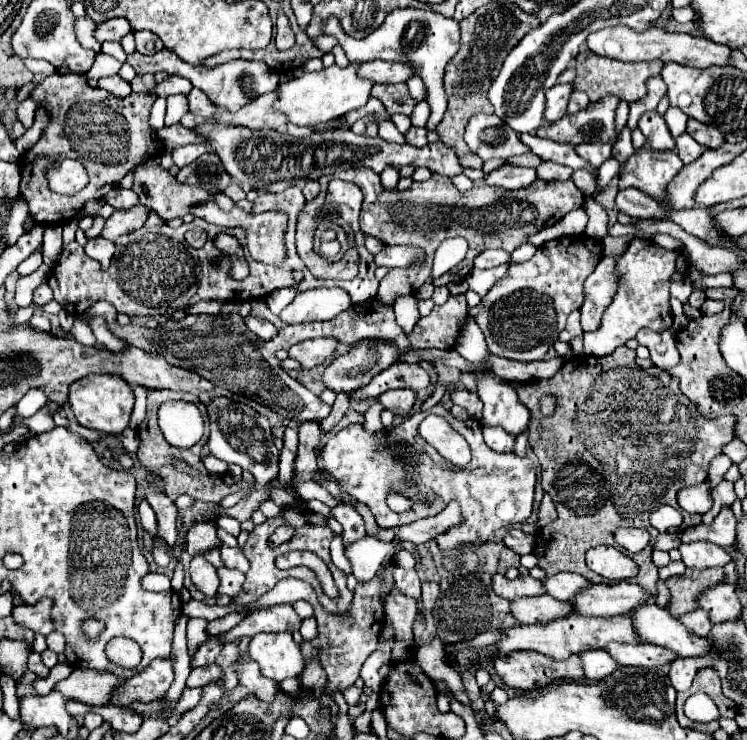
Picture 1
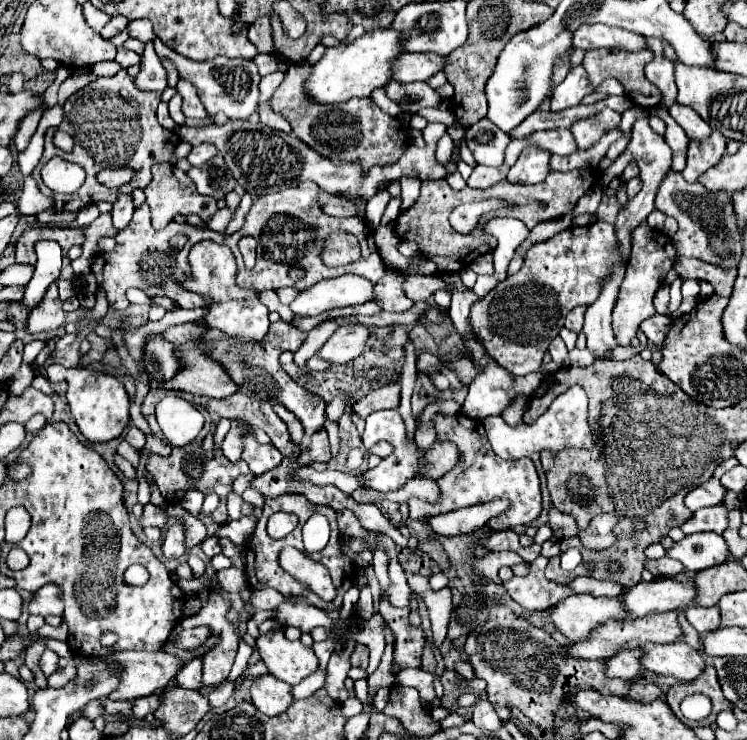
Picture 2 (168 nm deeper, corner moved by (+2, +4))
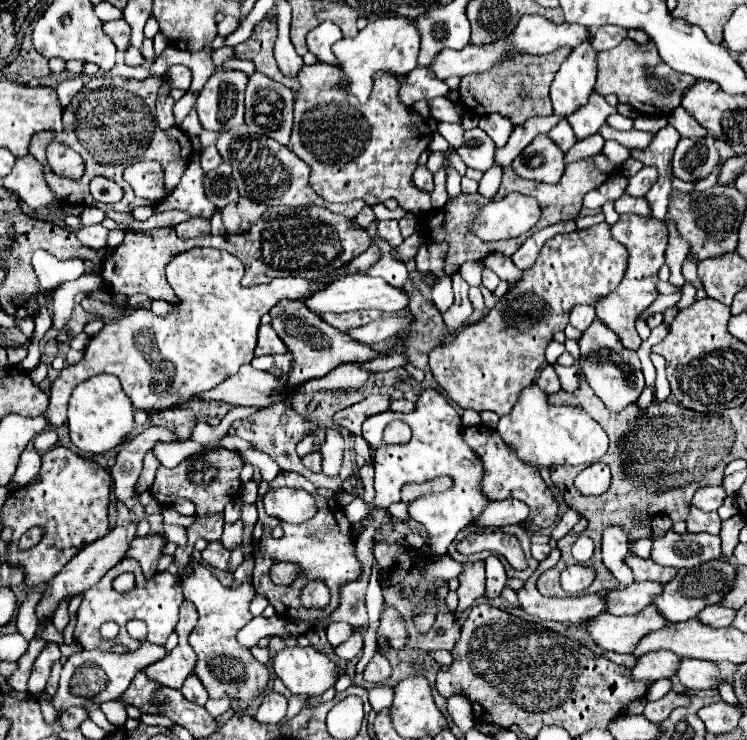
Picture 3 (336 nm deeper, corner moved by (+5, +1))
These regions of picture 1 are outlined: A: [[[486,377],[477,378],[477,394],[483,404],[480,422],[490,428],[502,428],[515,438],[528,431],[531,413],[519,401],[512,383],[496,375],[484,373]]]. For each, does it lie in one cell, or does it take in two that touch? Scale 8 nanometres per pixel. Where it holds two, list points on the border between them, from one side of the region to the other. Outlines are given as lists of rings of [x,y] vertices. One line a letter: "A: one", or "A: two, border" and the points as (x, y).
A: one

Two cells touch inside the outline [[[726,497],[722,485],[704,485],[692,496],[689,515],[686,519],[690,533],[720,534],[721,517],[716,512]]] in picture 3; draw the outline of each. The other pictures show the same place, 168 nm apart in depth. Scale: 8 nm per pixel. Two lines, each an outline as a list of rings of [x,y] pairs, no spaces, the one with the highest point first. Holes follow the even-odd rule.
[[[704,485],[692,496],[691,506],[703,512],[715,512],[723,505],[725,497],[722,485]]]
[[[690,507],[686,519],[687,531],[690,533],[707,533],[712,535],[720,534],[722,527],[721,517],[715,512],[703,512],[697,507]]]

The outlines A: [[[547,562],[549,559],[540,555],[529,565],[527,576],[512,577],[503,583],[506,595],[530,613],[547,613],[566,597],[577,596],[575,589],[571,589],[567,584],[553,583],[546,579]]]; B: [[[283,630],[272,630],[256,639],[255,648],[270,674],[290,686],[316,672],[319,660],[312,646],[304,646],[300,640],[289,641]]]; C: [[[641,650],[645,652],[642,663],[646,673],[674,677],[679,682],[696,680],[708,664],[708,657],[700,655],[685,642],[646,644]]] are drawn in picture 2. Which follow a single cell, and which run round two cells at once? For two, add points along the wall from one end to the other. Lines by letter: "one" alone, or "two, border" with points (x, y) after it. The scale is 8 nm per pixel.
A: one
B: one
C: one

